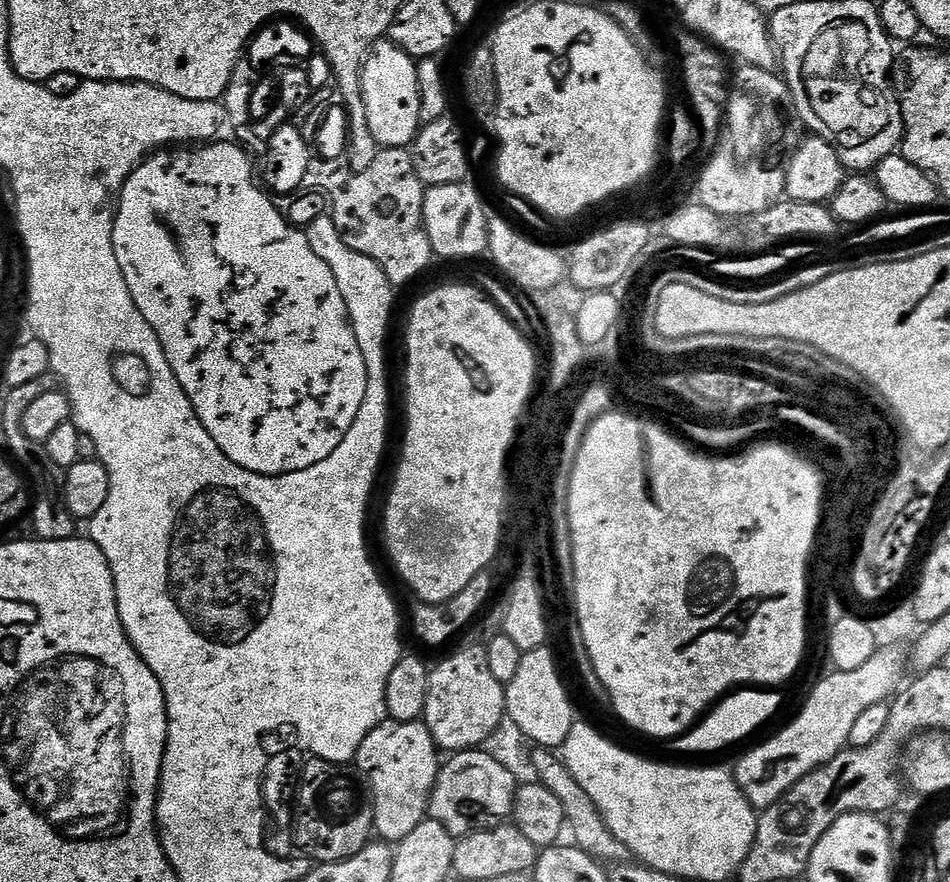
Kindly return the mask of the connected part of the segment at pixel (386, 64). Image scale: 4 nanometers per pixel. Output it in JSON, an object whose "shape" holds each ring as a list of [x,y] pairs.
{"shape":[[[388,38],[373,44],[364,62],[360,81],[366,102],[366,118],[370,122],[370,134],[374,134],[381,149],[408,148],[422,127],[416,66],[417,61]]]}

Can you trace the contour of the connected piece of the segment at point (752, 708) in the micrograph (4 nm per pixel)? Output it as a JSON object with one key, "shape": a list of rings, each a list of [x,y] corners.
{"shape":[[[740,680],[740,684],[728,684],[724,692],[716,692],[716,696],[712,696],[712,700],[708,700],[708,704],[704,704],[704,708],[700,708],[700,712],[696,712],[696,716],[692,716],[688,724],[684,724],[684,728],[692,728],[692,724],[704,724],[704,716],[708,716],[708,724],[704,724],[704,728],[696,728],[692,736],[684,736],[684,748],[689,748],[692,754],[699,754],[712,752],[715,748],[724,748],[727,744],[736,744],[739,740],[746,739],[759,724],[766,723],[779,710],[780,696],[776,692],[784,687],[780,680]]]}

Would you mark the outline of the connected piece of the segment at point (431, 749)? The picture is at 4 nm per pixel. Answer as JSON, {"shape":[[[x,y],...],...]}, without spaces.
{"shape":[[[391,718],[384,721],[364,739],[356,752],[354,761],[359,775],[366,781],[367,791],[372,802],[372,822],[374,832],[381,841],[399,842],[406,834],[413,832],[428,816],[428,799],[432,796],[436,775],[440,773],[442,760],[430,730],[422,722],[398,722]]]}

